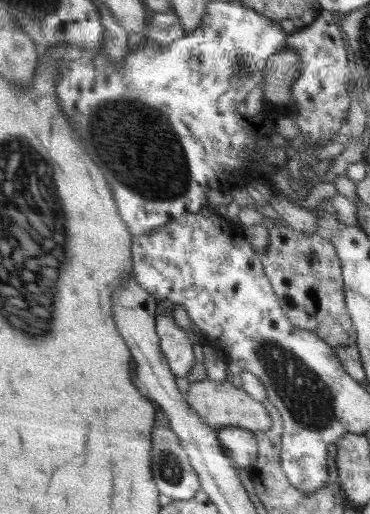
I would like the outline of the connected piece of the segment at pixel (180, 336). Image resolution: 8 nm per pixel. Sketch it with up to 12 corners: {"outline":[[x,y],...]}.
{"outline":[[158,313],[160,349],[177,377],[196,363],[193,342],[174,318]]}

